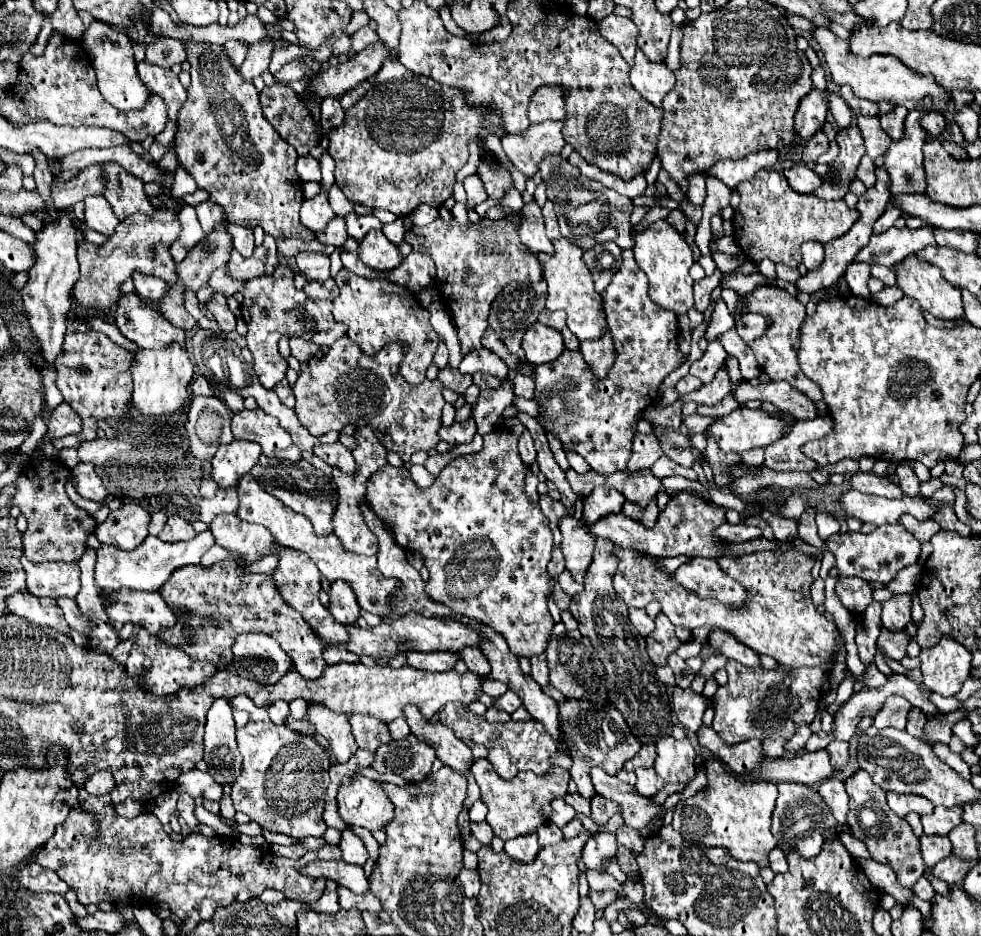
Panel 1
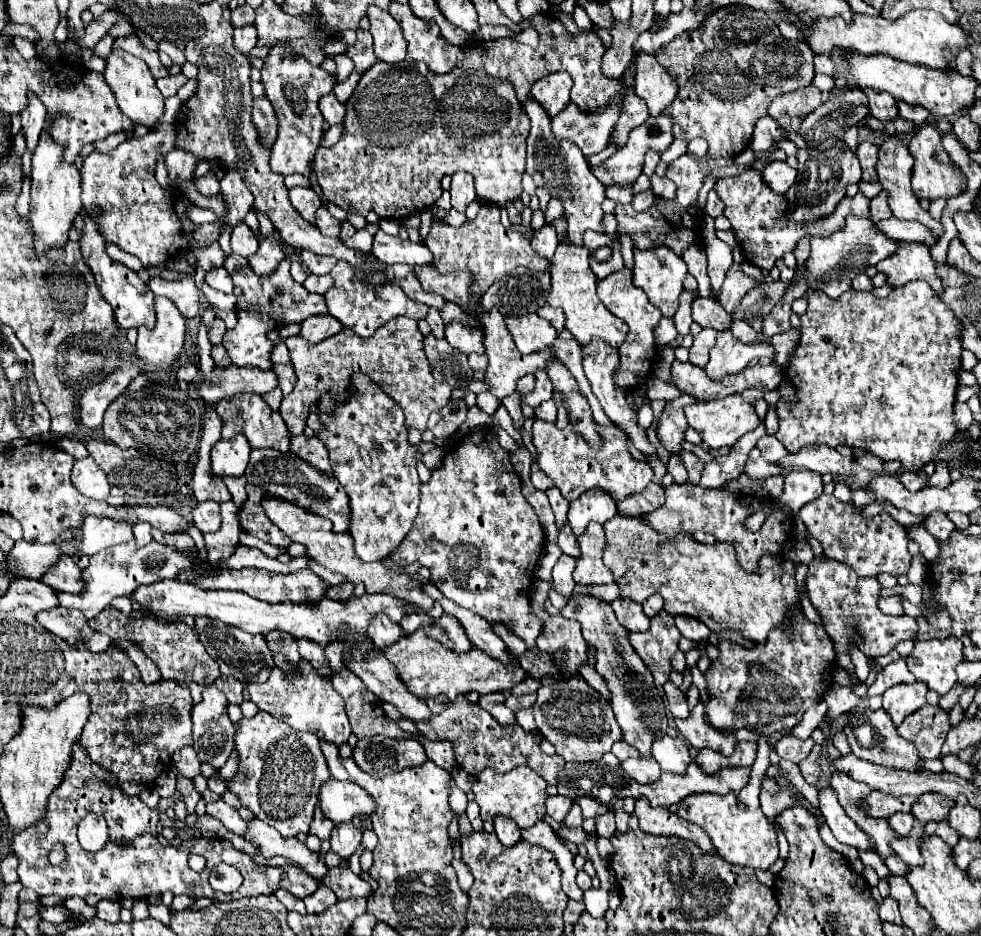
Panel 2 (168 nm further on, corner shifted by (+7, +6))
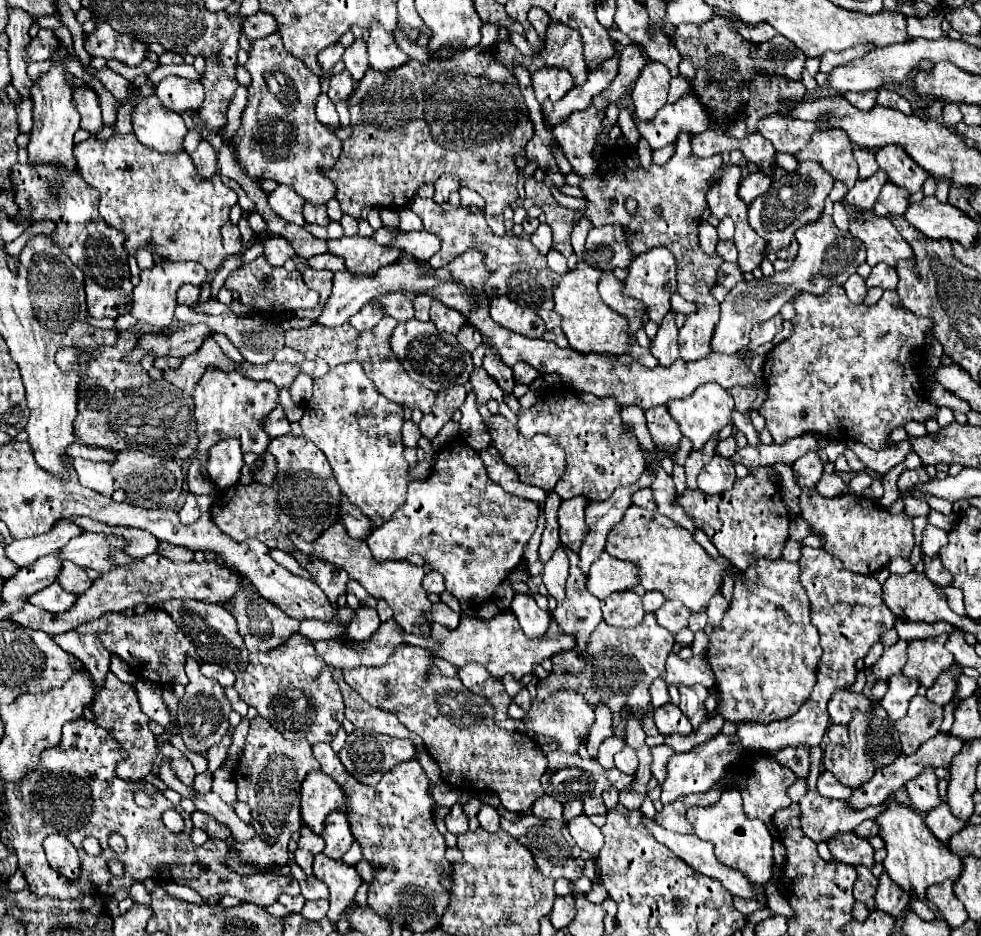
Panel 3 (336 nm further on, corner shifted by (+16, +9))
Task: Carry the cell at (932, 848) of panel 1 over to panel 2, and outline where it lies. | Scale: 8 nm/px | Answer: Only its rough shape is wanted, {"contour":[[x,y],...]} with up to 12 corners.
{"contour":[[929,821],[925,835],[939,835],[947,845],[955,847],[959,841],[947,821]]}

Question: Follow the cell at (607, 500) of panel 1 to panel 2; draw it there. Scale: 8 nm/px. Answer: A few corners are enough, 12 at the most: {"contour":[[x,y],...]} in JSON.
{"contour":[[591,489],[569,507],[569,525],[583,535],[591,521],[605,523],[617,513],[615,501]]}

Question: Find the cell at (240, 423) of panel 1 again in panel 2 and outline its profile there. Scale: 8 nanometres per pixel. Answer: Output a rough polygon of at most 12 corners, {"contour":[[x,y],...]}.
{"contour":[[257,393],[215,403],[221,439],[289,451],[279,411]]}

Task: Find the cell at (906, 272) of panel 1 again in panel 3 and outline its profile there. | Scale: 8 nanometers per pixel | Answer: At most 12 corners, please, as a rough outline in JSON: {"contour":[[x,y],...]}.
{"contour":[[864,214],[850,234],[866,244],[866,262],[898,266],[912,248],[890,218]]}

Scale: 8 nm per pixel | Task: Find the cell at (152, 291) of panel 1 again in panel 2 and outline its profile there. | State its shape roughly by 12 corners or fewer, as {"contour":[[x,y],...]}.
{"contour":[[193,277],[147,285],[155,295],[169,297],[185,319],[199,315],[201,291]]}

